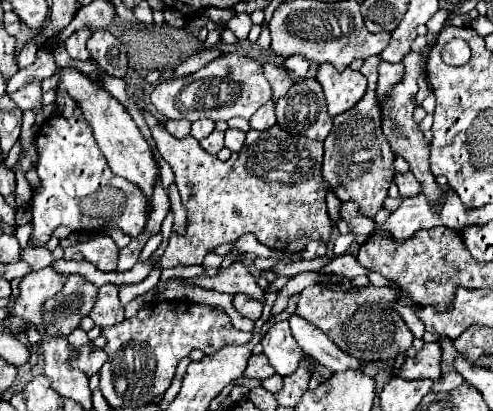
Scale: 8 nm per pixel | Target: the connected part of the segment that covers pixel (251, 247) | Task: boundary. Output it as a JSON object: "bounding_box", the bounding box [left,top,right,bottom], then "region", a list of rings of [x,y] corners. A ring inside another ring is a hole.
{"bounding_box":[221,233,281,269],"region":[[[245,233],[245,235],[241,235],[237,241],[233,241],[233,249],[223,257],[221,267],[223,267],[223,269],[229,267],[229,265],[235,261],[235,257],[241,255],[241,253],[255,253],[255,255],[259,255],[259,257],[279,257],[279,255],[281,255],[279,251],[269,249],[267,245],[259,243],[253,233]]]}

